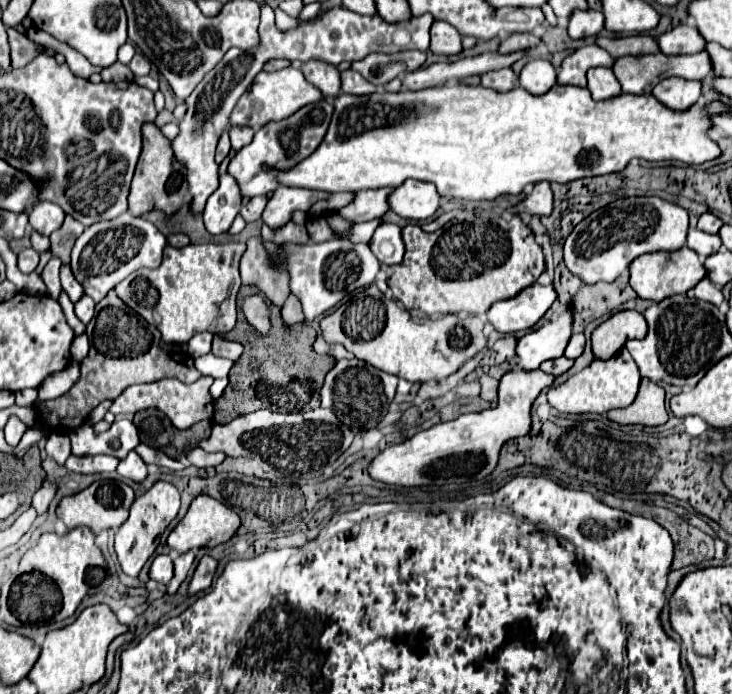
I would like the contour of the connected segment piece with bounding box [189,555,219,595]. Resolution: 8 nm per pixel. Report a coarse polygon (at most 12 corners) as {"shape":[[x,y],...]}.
{"shape":[[211,555],[199,561],[189,595],[209,589],[219,561]]}

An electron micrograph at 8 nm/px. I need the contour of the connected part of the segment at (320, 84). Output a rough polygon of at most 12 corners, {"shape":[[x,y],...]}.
{"shape":[[323,61],[303,63],[303,75],[335,99],[341,93],[341,75]]}

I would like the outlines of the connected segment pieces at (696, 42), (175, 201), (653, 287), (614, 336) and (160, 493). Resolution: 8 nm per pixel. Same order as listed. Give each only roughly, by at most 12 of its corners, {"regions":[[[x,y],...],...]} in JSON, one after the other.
{"regions":[[[679,25],[659,39],[661,53],[699,53],[707,41],[693,25]],[[143,125],[129,211],[175,215],[191,201],[171,141]],[[689,247],[655,251],[631,263],[641,299],[683,295],[705,277]],[[619,311],[593,331],[595,359],[611,359],[627,339],[645,339],[639,311]],[[157,481],[115,533],[121,569],[137,577],[181,495]]]}

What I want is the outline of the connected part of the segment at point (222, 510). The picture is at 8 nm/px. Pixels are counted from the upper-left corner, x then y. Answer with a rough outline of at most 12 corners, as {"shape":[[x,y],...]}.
{"shape":[[209,495],[193,499],[167,543],[179,553],[229,541],[241,525]]}

